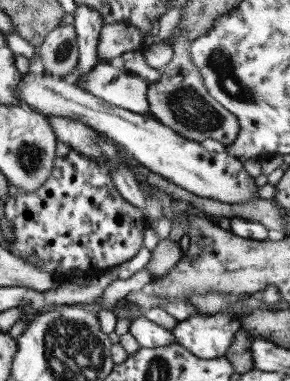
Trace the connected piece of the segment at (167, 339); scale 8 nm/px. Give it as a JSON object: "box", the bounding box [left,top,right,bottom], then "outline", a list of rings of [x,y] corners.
{"box":[129,315,175,348],"outline":[[[143,315],[131,319],[129,334],[136,339],[140,347],[155,348],[175,342],[172,329],[164,329]]]}

